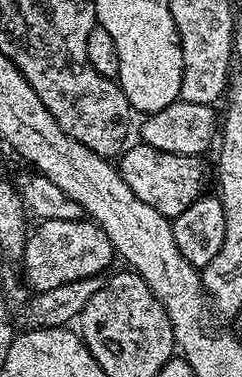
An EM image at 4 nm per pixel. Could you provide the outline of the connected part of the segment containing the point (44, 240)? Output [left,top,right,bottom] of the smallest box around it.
[21,218,116,292]

